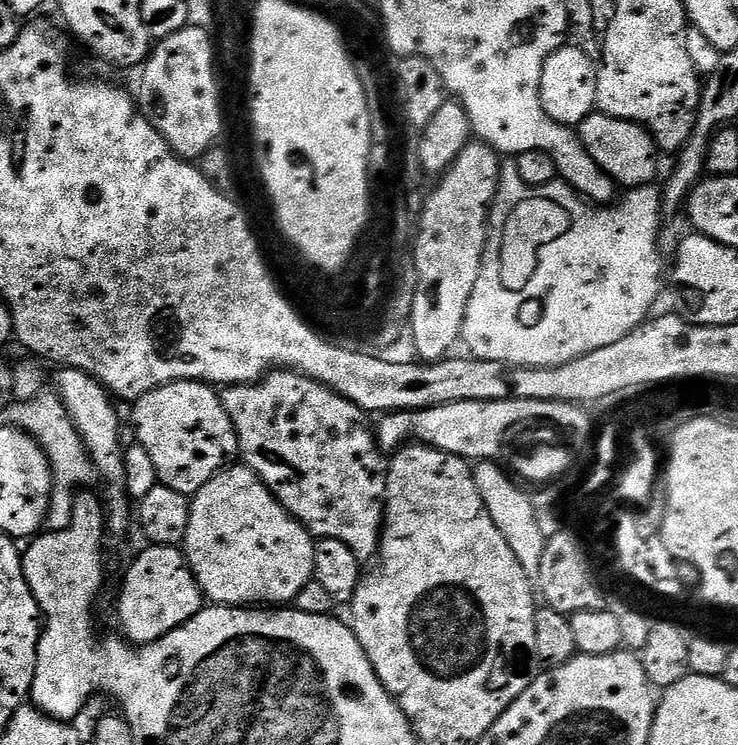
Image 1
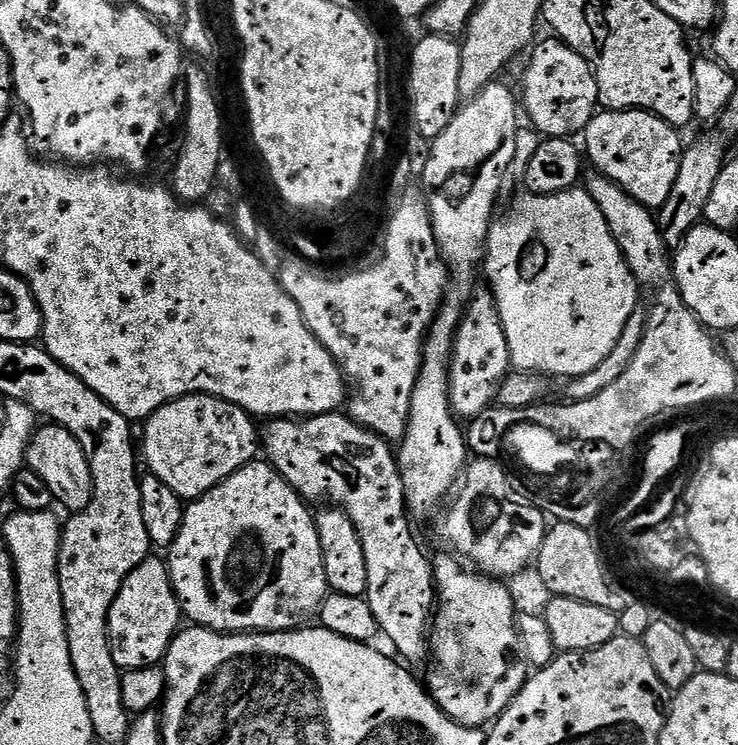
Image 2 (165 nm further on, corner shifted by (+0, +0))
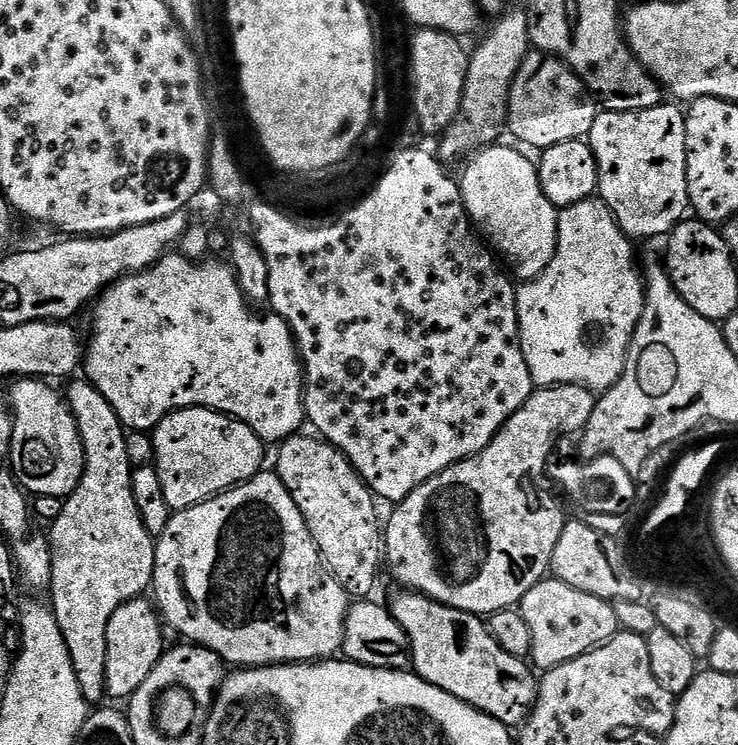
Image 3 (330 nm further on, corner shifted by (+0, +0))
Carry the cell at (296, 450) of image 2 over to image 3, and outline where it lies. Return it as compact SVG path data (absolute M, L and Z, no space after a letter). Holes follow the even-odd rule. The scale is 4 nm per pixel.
M400 590L390 603L390 611L398 626L408 636L410 664L416 675L438 686L438 690L446 690L446 694L454 694L454 698L474 706L487 716L493 716L498 722L509 726L523 725L532 713L532 707L536 705L537 673L525 661L514 658L514 654L506 654L506 650L494 642L487 623L481 617L440 604L411 590Z

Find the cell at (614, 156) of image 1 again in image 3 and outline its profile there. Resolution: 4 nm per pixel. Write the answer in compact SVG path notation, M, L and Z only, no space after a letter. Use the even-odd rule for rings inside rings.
M662 102L653 108L646 110L638 110L637 112L610 112L607 110L601 111L597 115L594 126L590 130L590 134L586 137L589 144L592 146L592 153L596 159L598 166L598 196L599 199L604 201L607 208L612 211L615 216L618 226L624 231L624 235L631 238L633 241L639 240L652 240L655 236L661 238L667 237L672 229L677 224L685 219L686 213L689 211L690 205L688 203L688 183L686 182L686 122L684 121L685 113L680 112L675 108L675 103L668 104Z

